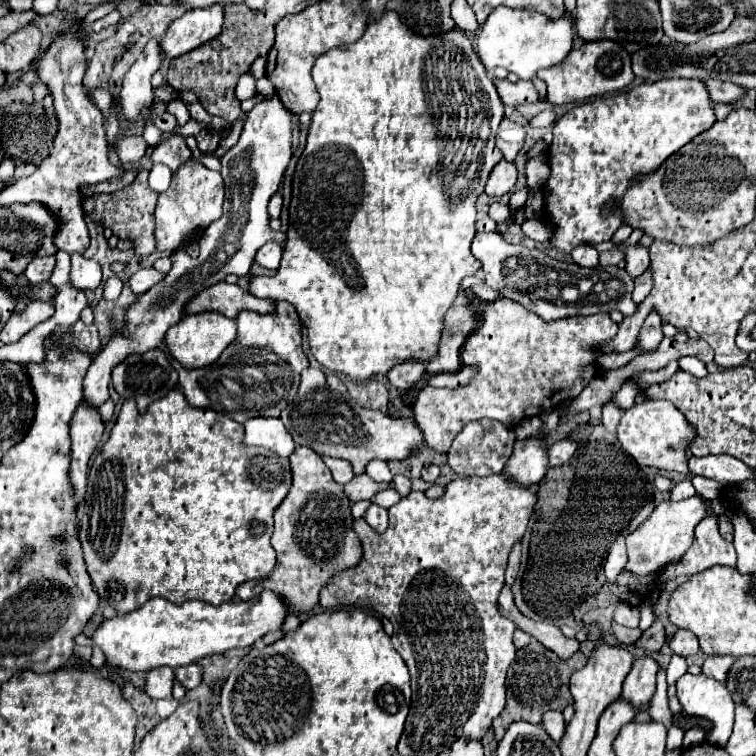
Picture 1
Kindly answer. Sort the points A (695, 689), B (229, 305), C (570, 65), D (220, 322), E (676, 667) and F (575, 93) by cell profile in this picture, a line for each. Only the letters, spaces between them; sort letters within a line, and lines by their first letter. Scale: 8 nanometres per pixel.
A
B
C F
D
E

